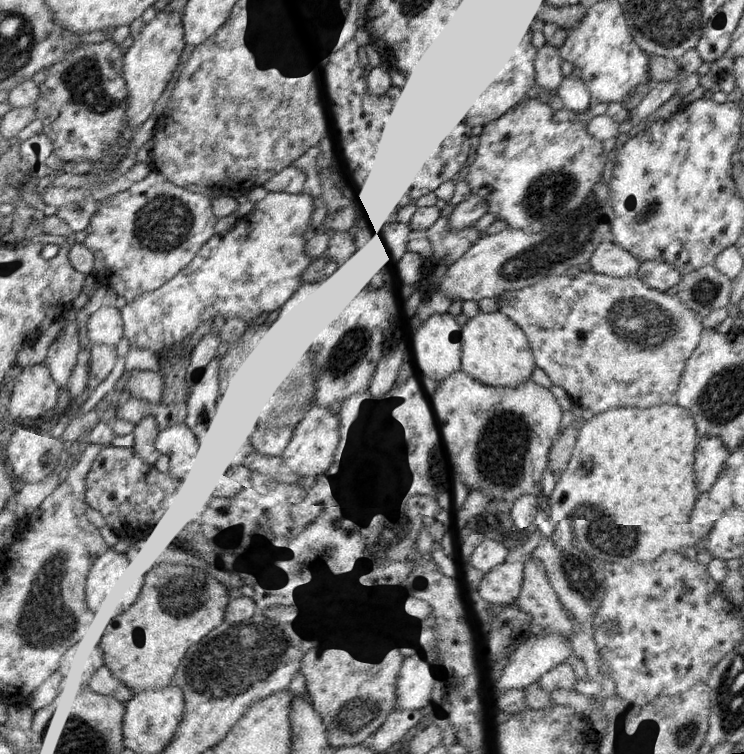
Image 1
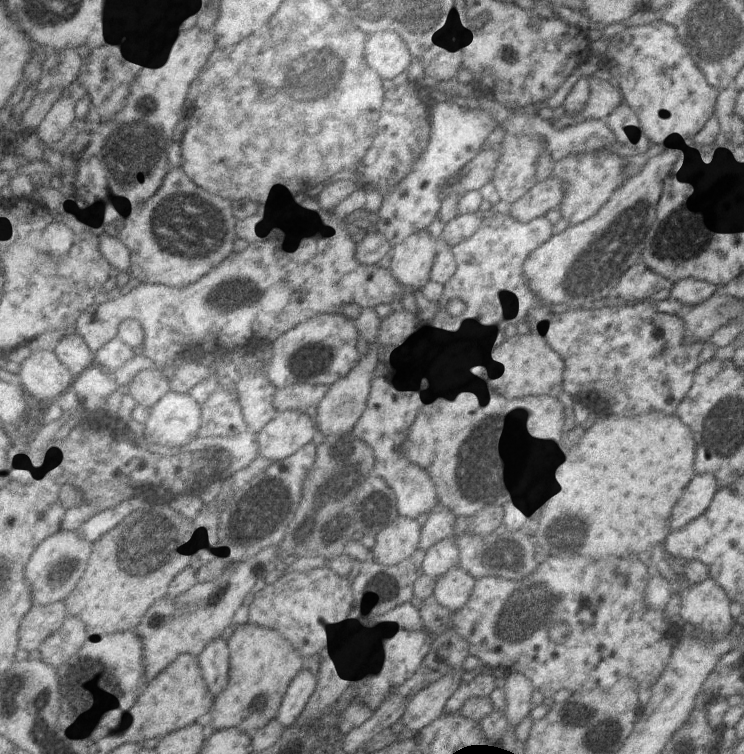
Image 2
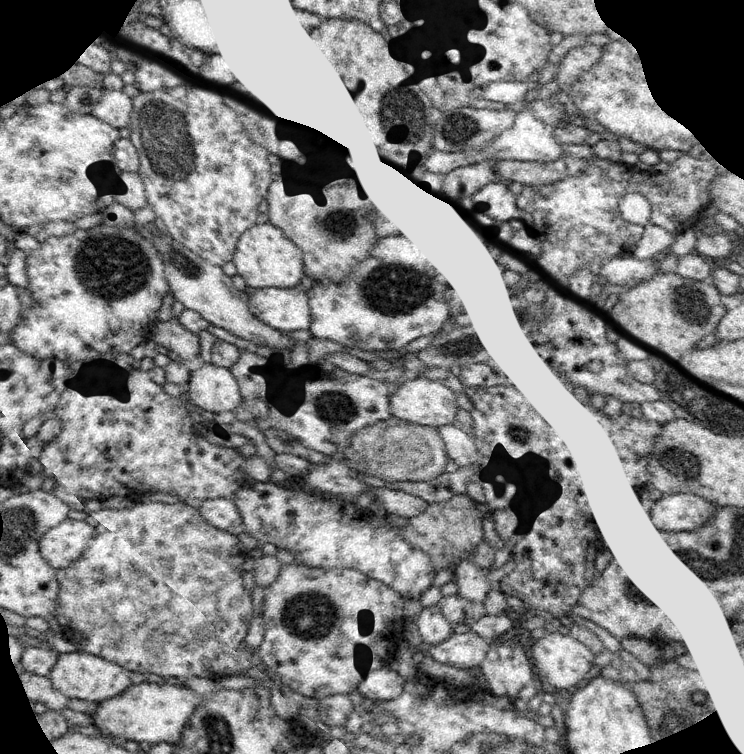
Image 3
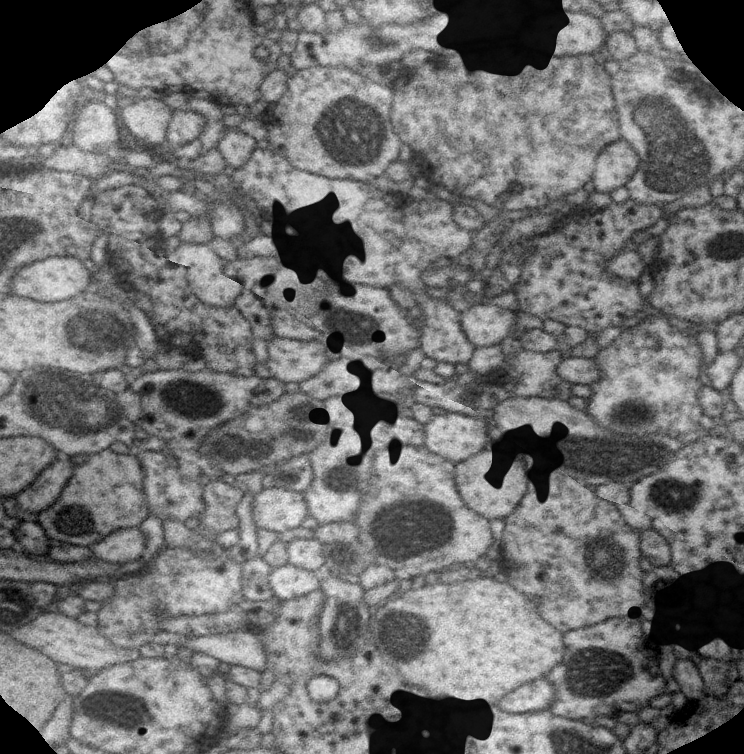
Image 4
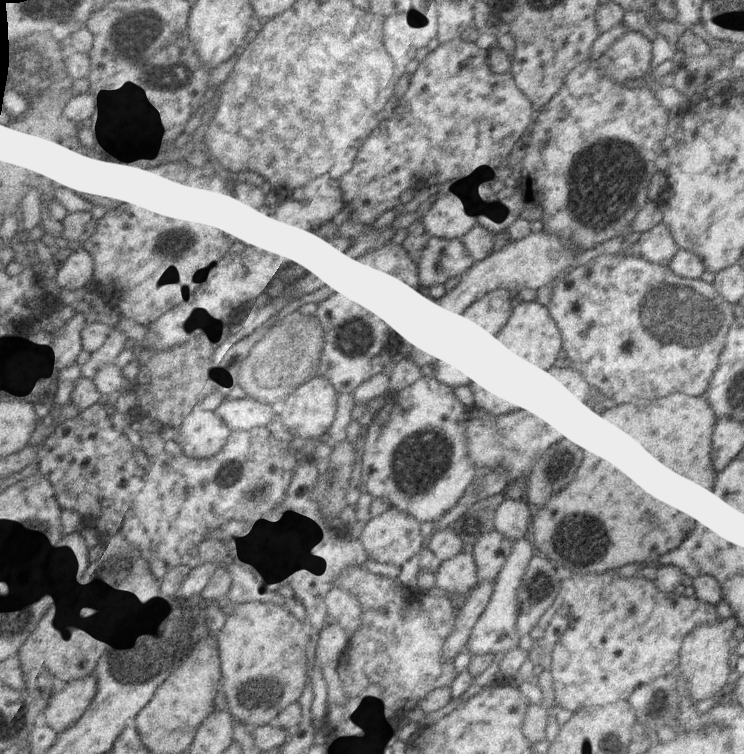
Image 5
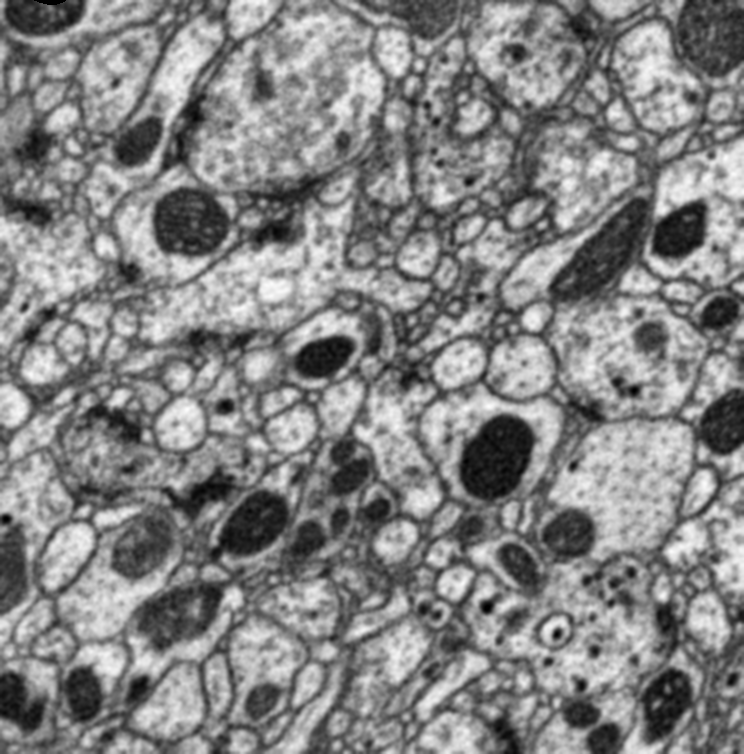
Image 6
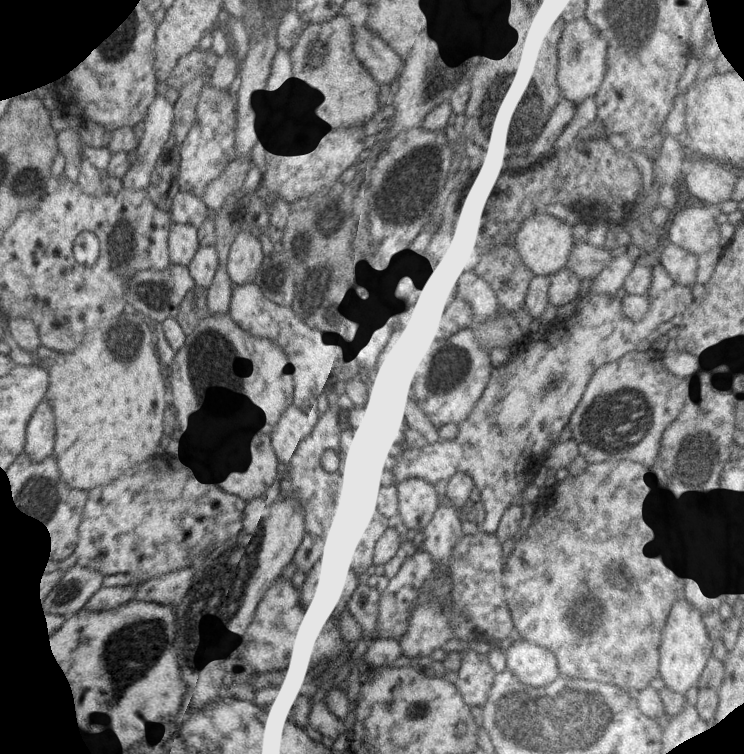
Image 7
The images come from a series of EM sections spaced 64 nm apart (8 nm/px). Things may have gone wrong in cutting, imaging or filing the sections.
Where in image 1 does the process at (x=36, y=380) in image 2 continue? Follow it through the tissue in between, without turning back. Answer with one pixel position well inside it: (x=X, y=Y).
(x=34, y=393)

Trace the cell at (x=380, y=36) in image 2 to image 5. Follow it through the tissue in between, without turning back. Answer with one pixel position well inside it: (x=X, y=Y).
(x=404, y=37)

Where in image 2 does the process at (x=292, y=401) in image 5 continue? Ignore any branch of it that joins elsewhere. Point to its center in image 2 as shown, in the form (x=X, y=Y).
(x=291, y=431)

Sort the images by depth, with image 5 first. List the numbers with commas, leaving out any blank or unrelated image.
5, 3, 1, 4, 6, 7, 2

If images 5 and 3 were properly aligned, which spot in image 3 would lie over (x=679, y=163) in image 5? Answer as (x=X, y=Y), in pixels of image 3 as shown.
(x=61, y=211)

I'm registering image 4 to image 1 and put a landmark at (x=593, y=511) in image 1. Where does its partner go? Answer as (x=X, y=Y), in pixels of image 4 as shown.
(x=421, y=631)

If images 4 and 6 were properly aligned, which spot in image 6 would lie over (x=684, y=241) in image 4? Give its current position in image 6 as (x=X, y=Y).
(x=497, y=52)

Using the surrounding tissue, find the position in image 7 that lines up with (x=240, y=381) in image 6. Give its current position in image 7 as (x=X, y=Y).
(x=505, y=312)

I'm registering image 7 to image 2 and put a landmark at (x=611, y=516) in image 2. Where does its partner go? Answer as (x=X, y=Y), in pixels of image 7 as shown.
(x=101, y=376)

